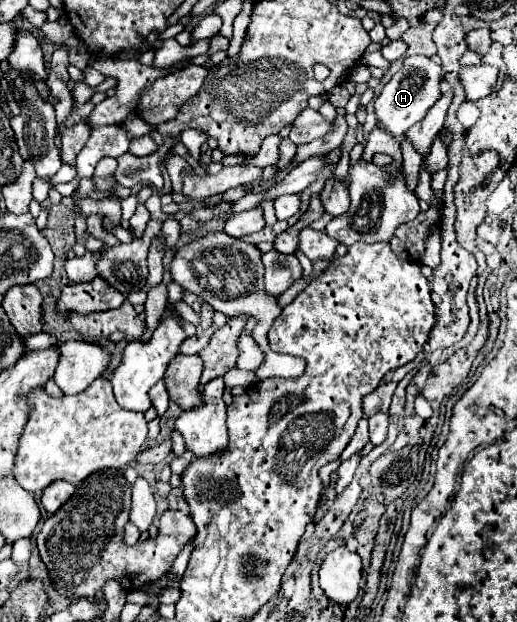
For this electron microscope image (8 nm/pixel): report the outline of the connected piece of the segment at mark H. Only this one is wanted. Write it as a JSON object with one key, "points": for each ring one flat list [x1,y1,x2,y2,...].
{"points":[[405,57,403,67,391,77,391,81,383,87,381,95,375,99,375,117,379,127,399,141,407,133,407,129,421,121,427,115,427,111,435,105,435,101,441,97,441,79,441,67,433,63,429,57]]}

